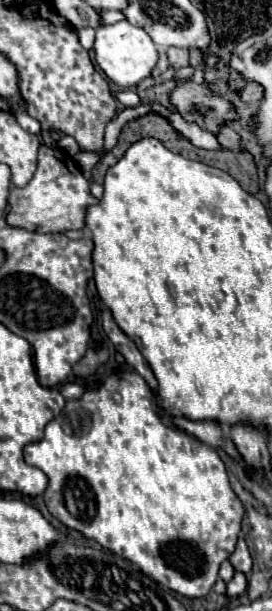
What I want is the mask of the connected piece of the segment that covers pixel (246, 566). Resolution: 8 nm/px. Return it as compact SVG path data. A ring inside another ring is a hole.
M243 539L237 541L237 547L235 547L233 555L229 557L229 561L235 567L235 571L241 571L241 573L249 575L249 571L251 571L251 555L249 555L249 549L247 549Z

